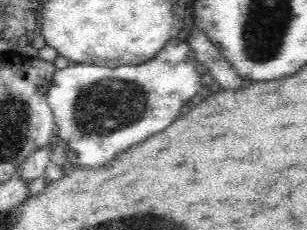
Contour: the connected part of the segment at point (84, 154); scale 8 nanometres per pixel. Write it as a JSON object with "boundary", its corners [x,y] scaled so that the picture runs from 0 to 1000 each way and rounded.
{"boundary":[[[564,170],[508,243],[450,283],[349,291],[238,274],[182,300],[153,383],[153,439],[189,548],[189,600],[215,622],[218,696],[235,713],[339,713],[339,696],[365,696],[378,661],[404,661],[404,643],[430,643],[430,626],[456,626],[482,591],[547,557],[586,496],[586,470],[599,470],[661,378],[638,265],[606,178]]]}

